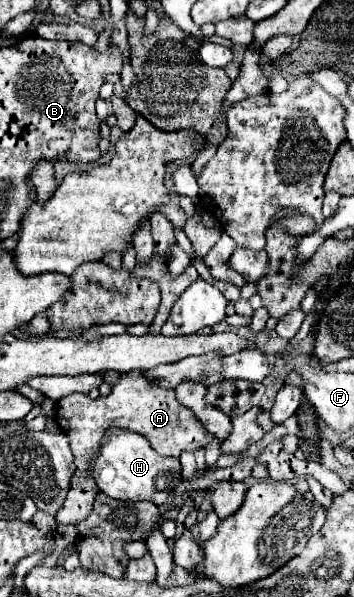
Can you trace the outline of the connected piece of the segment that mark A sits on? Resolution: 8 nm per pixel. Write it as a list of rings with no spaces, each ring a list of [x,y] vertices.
[[[141,372],[123,374],[121,380],[113,386],[111,394],[99,396],[97,400],[91,400],[87,394],[65,396],[63,400],[59,400],[57,410],[59,410],[55,414],[57,424],[67,434],[77,464],[77,472],[71,480],[71,490],[67,494],[67,500],[61,506],[61,510],[55,514],[57,524],[79,524],[79,520],[85,520],[91,514],[91,504],[95,502],[99,490],[95,480],[91,480],[89,470],[91,470],[91,462],[97,456],[99,442],[109,428],[135,430],[137,434],[149,440],[151,448],[171,458],[179,458],[181,452],[185,450],[195,452],[199,448],[205,448],[213,440],[211,432],[207,432],[203,424],[195,420],[195,414],[191,414],[183,404],[179,404],[173,390],[163,390],[153,386],[151,382],[147,382],[147,378]]]

